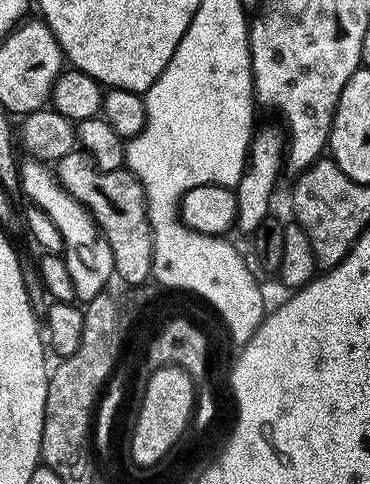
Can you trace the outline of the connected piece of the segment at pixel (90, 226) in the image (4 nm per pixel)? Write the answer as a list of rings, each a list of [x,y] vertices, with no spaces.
[[[28,158],[28,161],[19,165],[20,192],[28,195],[33,205],[41,208],[58,228],[64,243],[63,257],[66,270],[70,272],[70,279],[74,282],[74,294],[77,301],[87,302],[98,298],[109,287],[108,283],[114,280],[116,267],[114,254],[110,250],[110,242],[106,242],[104,233],[96,225],[96,219],[88,213],[84,205],[78,203],[60,185],[55,171],[45,161]]]

